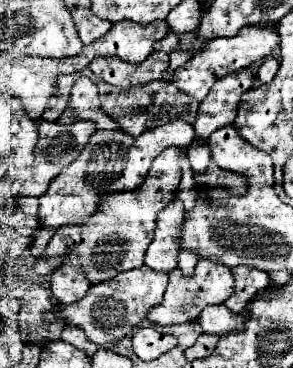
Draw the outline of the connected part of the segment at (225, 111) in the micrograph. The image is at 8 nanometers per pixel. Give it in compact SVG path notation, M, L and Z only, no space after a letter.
M237 70L213 84L209 96L201 102L195 134L211 136L217 128L225 124L233 124L237 116L237 104L243 92L247 92L255 84L255 78L249 70Z

